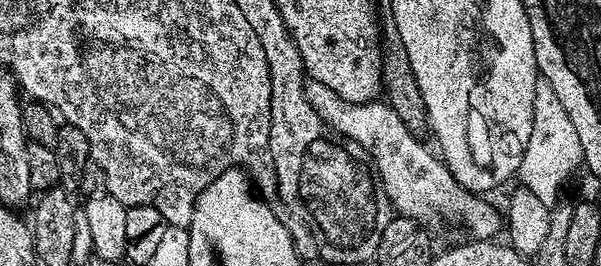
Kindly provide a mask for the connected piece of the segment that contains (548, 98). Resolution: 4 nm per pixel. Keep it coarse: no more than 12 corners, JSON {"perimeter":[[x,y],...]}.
{"perimeter":[[537,80],[519,184],[549,207],[581,168],[554,87]]}

